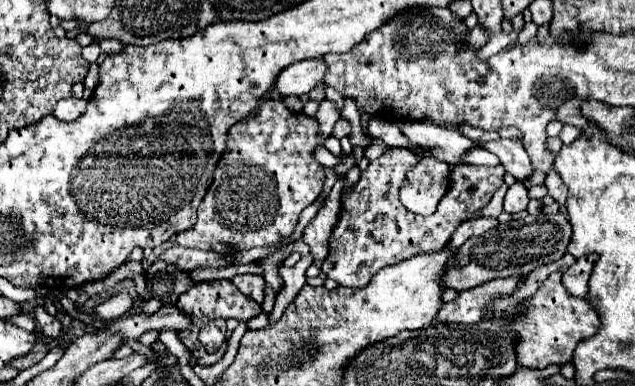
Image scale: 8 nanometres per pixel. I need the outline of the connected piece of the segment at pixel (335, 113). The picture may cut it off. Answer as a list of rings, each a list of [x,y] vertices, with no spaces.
[[[323,99],[323,101],[319,103],[319,111],[317,111],[317,117],[315,117],[315,119],[319,121],[321,135],[327,137],[327,135],[331,135],[335,123],[341,119],[341,115],[339,115],[339,109],[337,109],[337,105],[335,105],[333,101]]]

